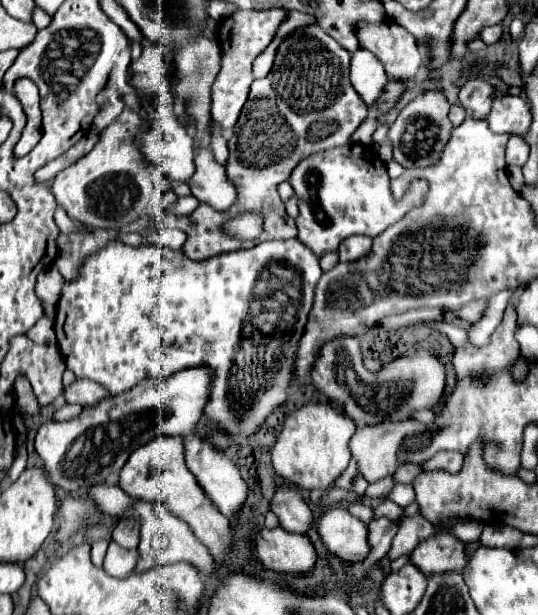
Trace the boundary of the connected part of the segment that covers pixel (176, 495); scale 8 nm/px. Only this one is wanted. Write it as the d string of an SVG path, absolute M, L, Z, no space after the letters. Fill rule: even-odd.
M165 436L153 438L149 444L135 450L119 476L119 488L129 496L143 500L159 500L171 514L181 518L191 526L195 536L209 548L215 560L223 560L225 552L233 548L233 536L229 528L229 520L217 510L217 506L205 496L197 478L189 472L183 462L183 438L181 436Z

